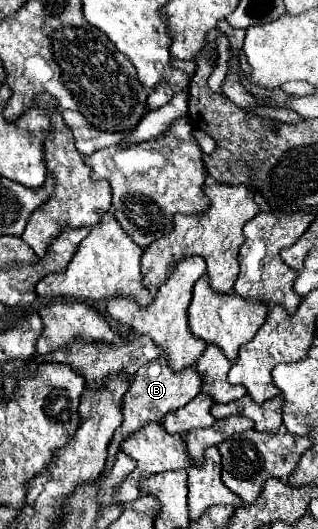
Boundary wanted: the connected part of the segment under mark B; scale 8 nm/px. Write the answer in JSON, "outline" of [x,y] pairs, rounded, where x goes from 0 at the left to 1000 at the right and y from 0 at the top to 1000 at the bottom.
{"outline":[[[494,675],[494,679],[481,679],[481,686],[456,686],[450,694],[437,694],[399,743],[387,747],[387,758],[381,758],[387,800],[362,815],[355,834],[343,841],[343,864],[336,864],[336,879],[330,879],[324,898],[336,898],[349,890],[349,883],[362,879],[368,856],[381,853],[381,837],[393,830],[406,830],[418,819],[431,819],[443,807],[456,807],[469,800],[506,803],[525,781],[557,777],[563,769],[594,762],[626,743],[626,728],[632,728],[632,716],[613,701],[582,701],[575,709],[550,709],[550,701],[538,701],[538,694],[525,694],[525,686],[513,686],[513,675]]]}

